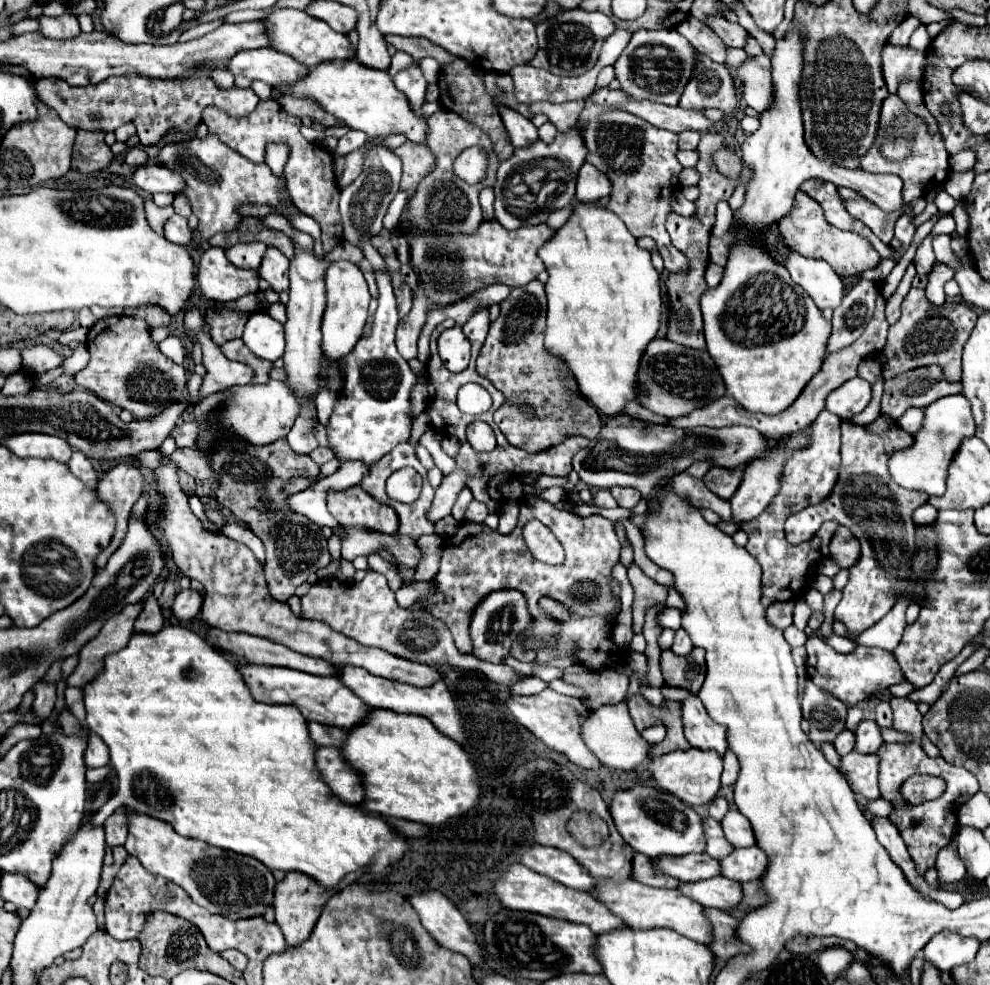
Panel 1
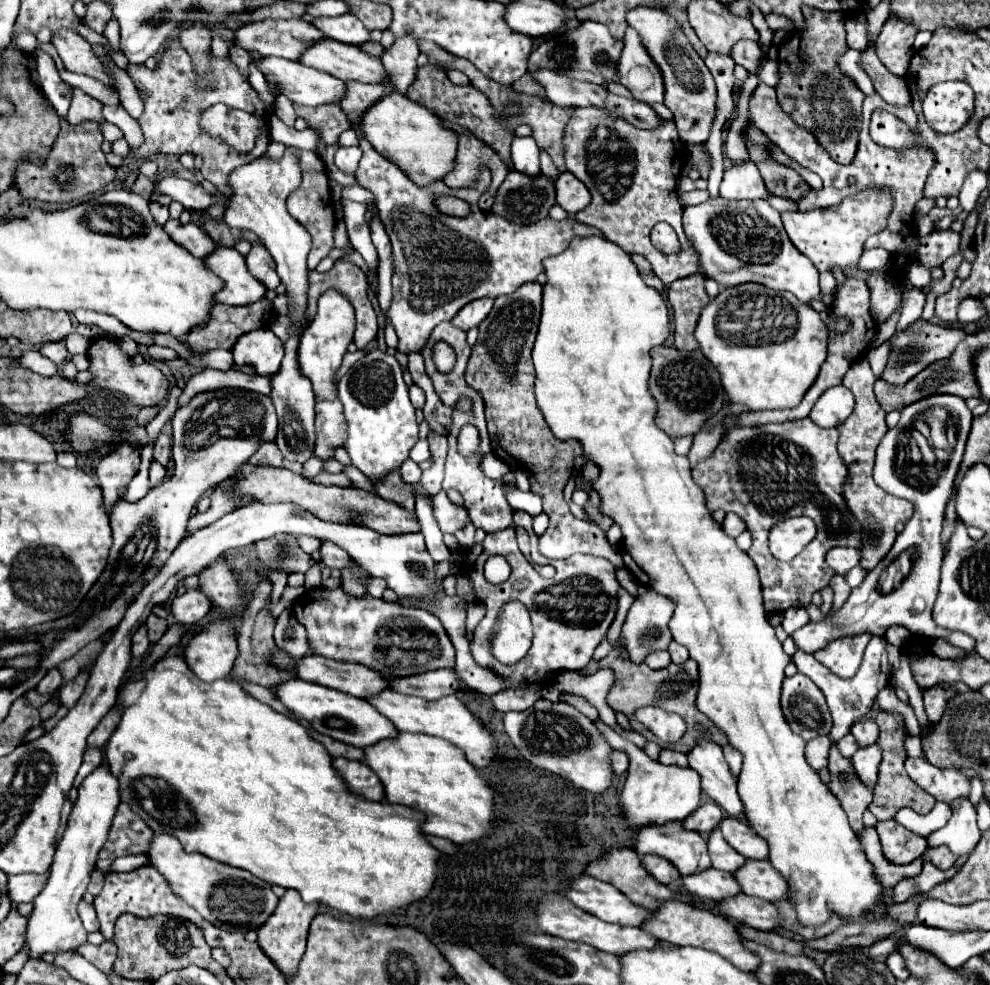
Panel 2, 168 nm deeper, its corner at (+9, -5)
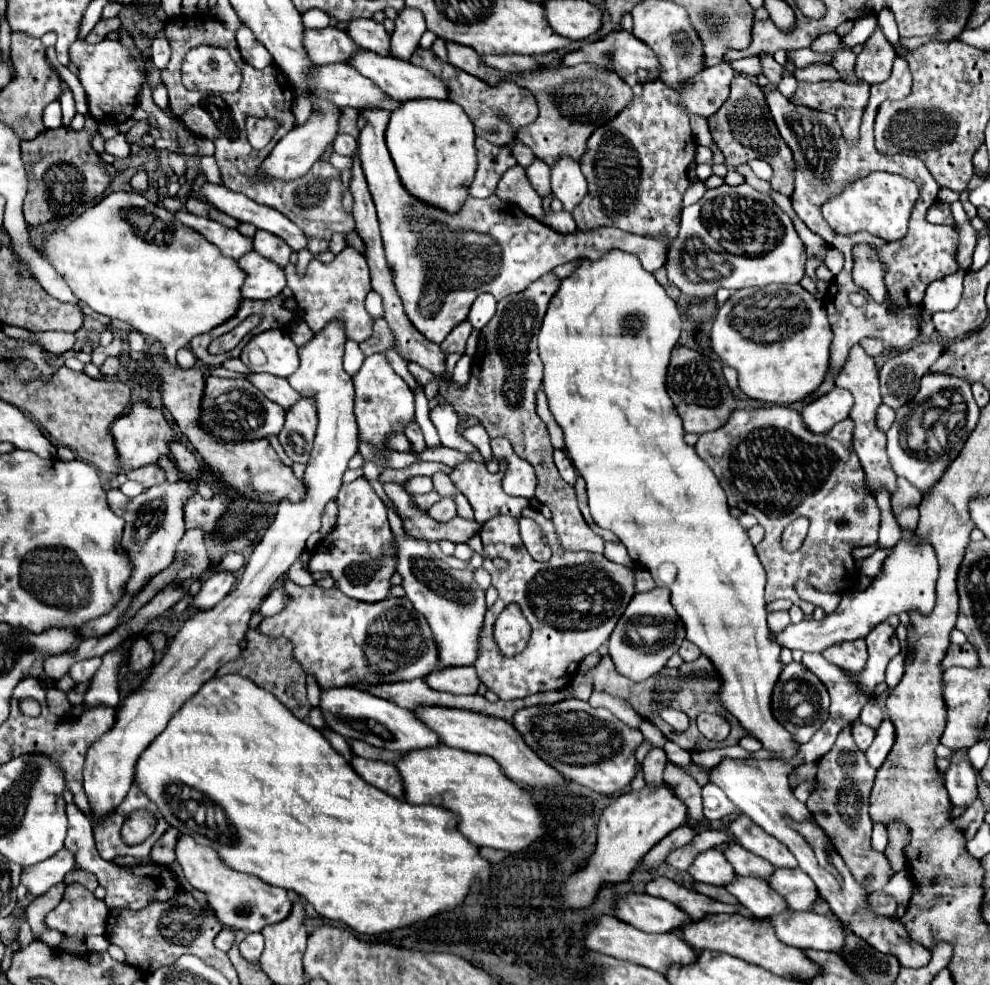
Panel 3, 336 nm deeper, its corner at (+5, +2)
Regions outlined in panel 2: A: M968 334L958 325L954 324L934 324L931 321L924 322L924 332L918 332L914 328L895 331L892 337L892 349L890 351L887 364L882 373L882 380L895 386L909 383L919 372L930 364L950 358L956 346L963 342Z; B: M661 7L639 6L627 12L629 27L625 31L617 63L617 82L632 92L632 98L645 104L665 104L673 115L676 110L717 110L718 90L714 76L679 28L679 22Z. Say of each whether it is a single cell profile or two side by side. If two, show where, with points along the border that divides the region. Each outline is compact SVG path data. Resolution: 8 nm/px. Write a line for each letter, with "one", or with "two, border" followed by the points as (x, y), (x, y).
A: one
B: two, border (629, 27), (632, 27), (637, 32), (645, 50), (661, 72), (664, 81), (663, 103)

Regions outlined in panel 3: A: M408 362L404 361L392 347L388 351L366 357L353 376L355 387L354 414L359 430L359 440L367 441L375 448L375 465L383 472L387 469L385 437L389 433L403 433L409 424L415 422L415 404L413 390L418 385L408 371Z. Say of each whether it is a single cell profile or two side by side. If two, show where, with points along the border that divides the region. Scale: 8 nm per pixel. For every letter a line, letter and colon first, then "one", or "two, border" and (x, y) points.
A: two, border (381, 352), (389, 365), (412, 391)

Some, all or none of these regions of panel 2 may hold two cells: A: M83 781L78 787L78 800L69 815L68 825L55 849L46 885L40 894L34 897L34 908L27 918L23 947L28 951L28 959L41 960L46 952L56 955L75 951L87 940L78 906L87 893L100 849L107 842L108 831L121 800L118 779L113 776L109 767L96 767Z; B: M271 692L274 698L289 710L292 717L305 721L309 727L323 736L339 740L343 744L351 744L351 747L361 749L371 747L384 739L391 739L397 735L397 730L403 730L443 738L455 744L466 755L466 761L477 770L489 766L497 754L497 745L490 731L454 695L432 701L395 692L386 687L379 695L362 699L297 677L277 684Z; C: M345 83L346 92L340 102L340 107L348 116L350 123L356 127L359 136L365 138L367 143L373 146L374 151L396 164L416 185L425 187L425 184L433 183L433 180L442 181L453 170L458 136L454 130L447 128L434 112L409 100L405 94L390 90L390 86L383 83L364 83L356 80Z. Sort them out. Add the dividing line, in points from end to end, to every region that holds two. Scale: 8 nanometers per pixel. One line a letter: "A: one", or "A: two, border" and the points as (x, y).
A: one
B: two, border (367, 699), (381, 713), (397, 729)
C: two, border (390, 90), (376, 99), (361, 114), (356, 126)

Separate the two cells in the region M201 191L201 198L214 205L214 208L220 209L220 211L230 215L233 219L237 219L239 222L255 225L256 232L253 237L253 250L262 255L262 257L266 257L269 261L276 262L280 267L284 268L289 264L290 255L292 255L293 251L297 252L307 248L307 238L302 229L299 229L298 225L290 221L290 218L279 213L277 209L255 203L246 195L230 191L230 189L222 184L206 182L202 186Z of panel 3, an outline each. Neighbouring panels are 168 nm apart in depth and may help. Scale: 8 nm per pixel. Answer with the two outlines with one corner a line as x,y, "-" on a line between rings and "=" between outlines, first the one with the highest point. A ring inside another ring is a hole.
206,182
201,191
201,198
214,205
214,208
239,222
255,225
257,229
281,237
294,252
307,248
307,238
302,229
277,209
255,203
246,195
230,191
222,184
=
257,229
253,237
254,251
256,251
262,257
266,257
269,261
274,261
277,265
284,268
290,262
290,255
293,250
288,244
268,231
263,229

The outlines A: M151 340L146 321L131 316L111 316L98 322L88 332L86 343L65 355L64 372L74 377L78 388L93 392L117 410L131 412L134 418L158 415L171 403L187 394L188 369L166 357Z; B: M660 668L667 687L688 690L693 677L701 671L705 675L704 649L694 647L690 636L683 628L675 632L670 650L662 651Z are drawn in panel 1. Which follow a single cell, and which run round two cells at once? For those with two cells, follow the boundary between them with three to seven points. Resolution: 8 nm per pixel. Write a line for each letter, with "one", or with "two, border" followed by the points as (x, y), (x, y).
A: two, border (86, 343), (89, 360), (74, 376)
B: two, border (694, 647), (685, 655), (680, 655), (670, 650)

